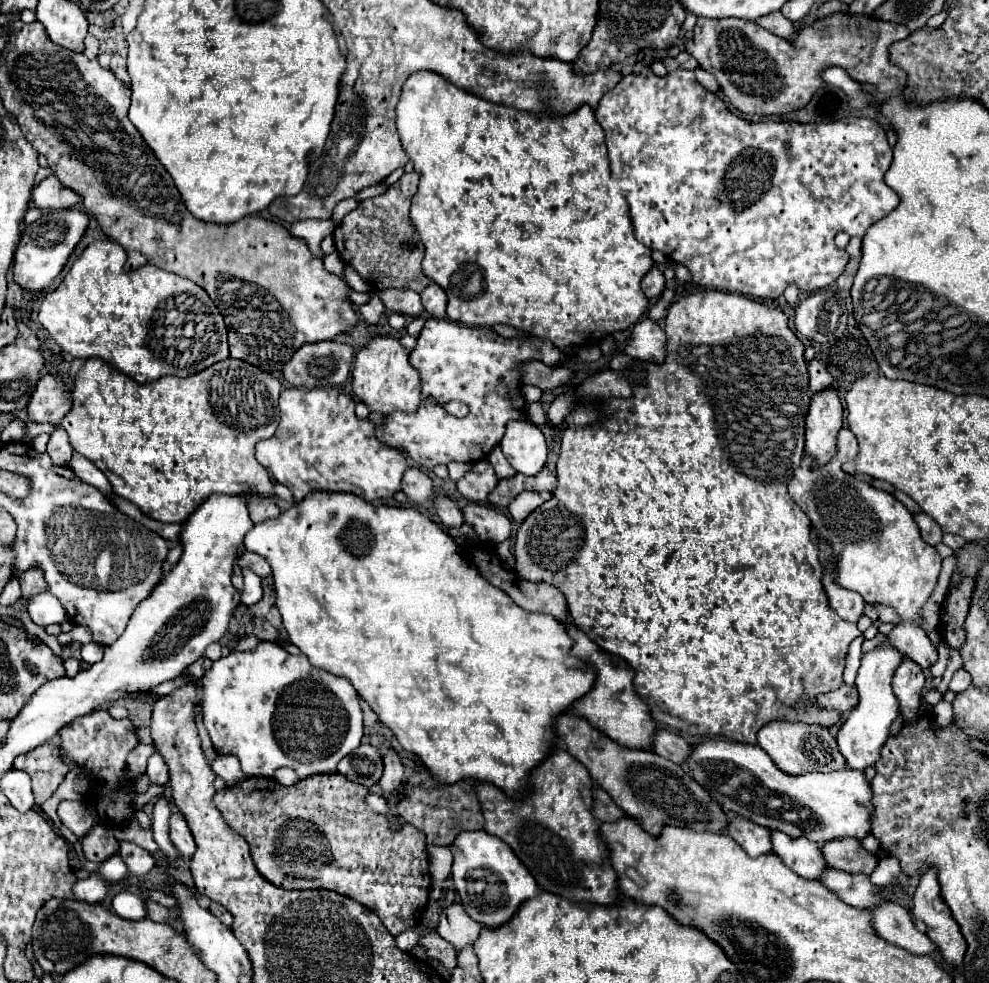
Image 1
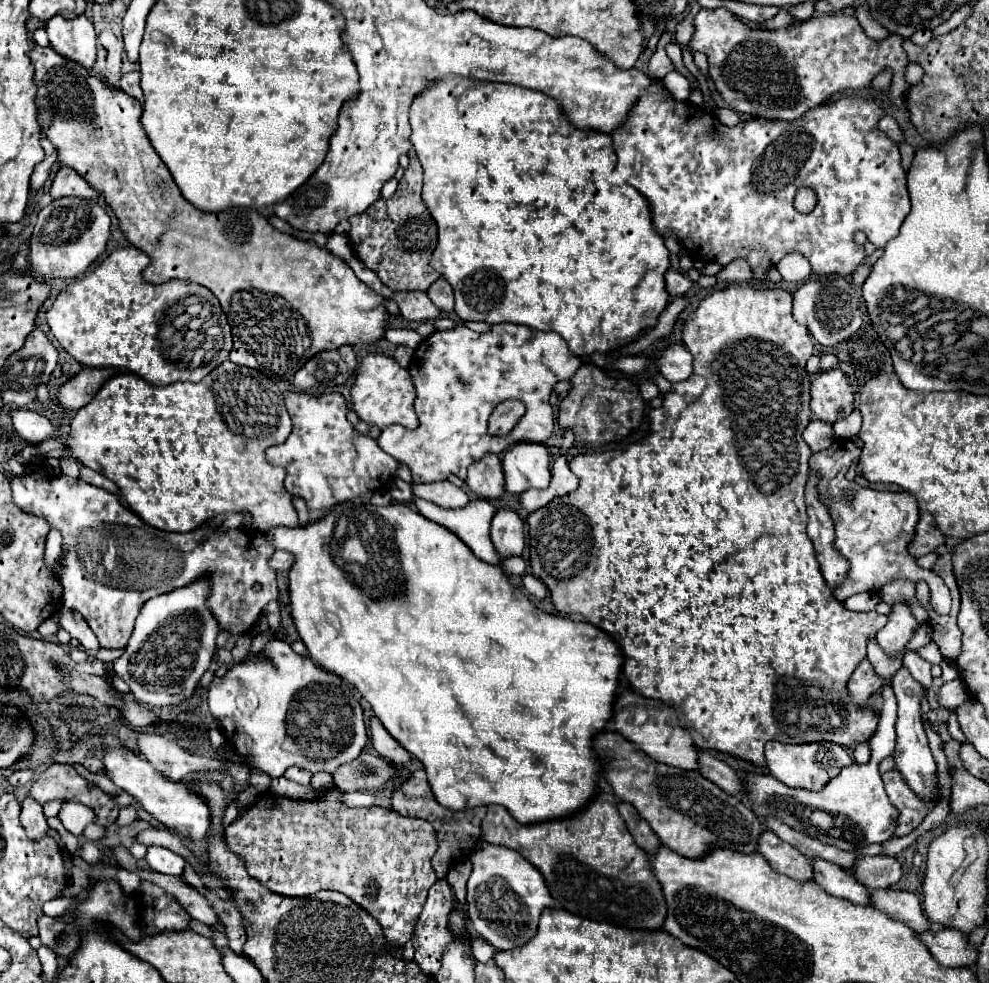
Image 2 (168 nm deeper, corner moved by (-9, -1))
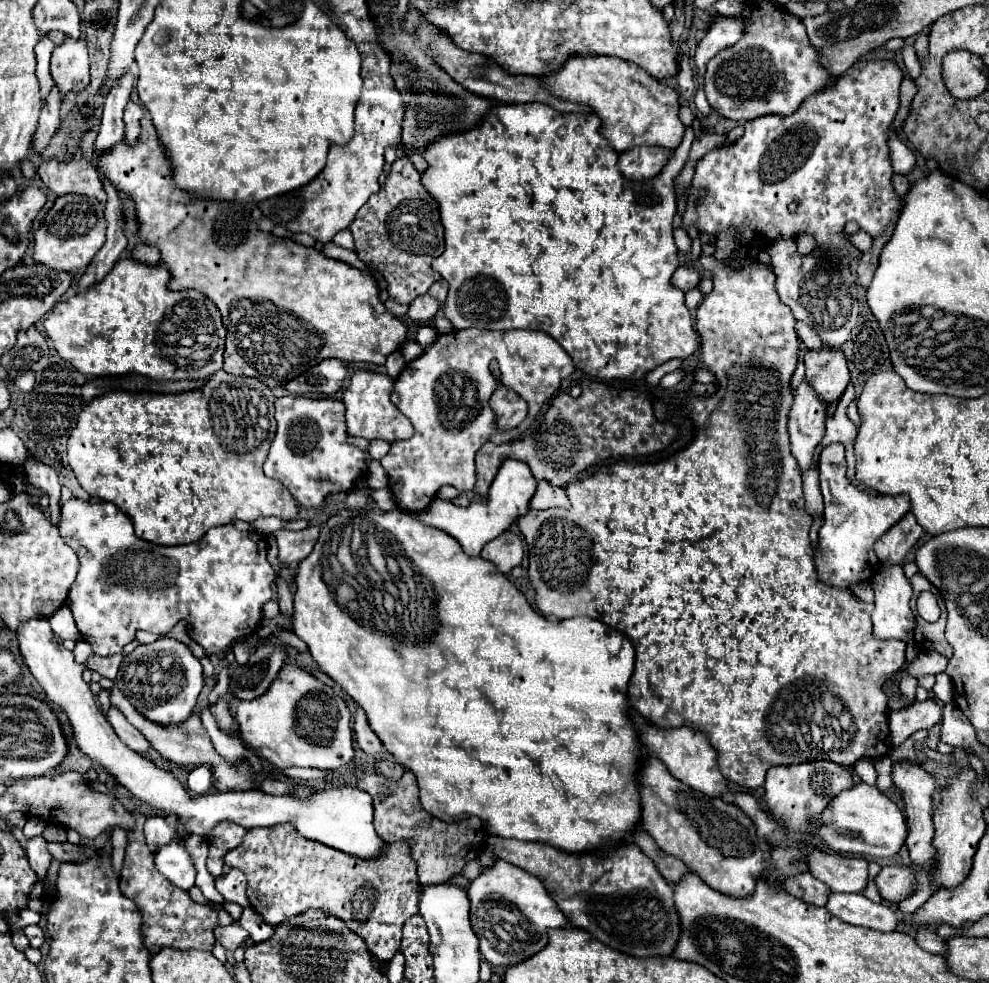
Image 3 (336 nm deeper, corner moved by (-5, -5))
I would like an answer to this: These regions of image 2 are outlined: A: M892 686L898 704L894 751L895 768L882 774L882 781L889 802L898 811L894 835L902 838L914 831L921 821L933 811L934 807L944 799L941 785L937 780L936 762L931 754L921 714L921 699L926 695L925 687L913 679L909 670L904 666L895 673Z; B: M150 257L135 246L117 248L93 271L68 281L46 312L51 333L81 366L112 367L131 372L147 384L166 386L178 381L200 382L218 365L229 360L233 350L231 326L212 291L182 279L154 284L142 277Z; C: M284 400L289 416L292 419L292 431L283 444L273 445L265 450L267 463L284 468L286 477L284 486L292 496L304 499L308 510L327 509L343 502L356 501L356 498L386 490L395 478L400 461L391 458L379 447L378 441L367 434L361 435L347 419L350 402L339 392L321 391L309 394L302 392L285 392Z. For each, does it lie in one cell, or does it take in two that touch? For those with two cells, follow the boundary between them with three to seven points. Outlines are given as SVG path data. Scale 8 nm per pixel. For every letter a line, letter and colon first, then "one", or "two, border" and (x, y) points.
A: two, border (895, 768), (907, 784), (924, 797), (931, 796), (936, 779)
B: one
C: one

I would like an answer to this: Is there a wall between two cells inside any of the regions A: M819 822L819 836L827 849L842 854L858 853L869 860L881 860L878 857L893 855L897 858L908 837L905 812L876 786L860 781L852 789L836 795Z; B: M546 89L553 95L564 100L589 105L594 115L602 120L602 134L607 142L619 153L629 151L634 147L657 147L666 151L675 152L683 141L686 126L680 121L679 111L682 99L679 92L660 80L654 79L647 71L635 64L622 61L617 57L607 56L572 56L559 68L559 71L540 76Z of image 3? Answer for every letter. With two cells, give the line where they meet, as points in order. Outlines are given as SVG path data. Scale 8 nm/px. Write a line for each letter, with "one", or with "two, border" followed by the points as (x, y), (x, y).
A: one
B: one

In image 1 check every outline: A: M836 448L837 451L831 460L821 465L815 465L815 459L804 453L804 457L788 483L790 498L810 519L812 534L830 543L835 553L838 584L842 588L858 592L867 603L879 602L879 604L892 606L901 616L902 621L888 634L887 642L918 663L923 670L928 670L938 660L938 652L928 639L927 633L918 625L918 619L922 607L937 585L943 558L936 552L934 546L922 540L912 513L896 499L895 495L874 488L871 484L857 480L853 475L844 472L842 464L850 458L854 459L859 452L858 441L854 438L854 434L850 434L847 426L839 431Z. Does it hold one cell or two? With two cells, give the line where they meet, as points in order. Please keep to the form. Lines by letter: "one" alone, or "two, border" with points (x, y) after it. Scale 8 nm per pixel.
A: one

